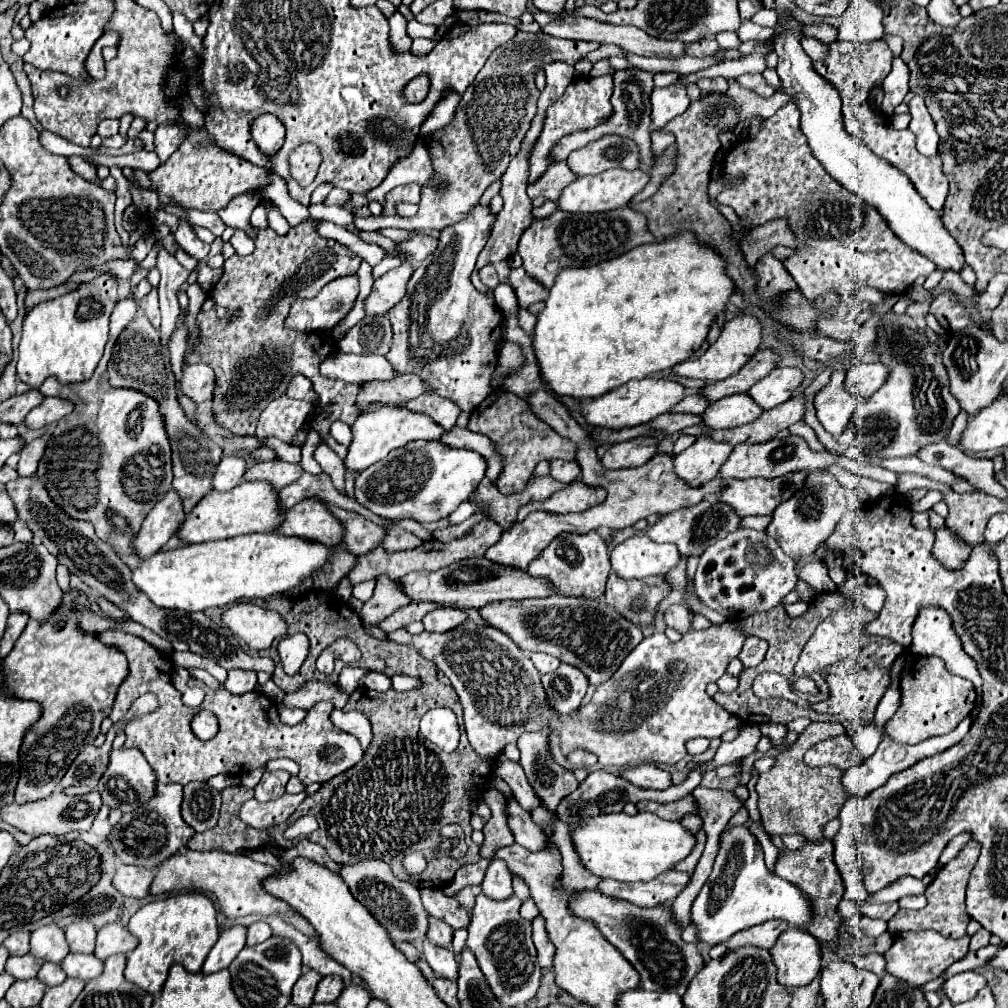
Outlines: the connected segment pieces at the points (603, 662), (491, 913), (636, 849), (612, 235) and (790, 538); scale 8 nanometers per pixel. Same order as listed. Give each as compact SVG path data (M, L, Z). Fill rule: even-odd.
M548 596L548 598L538 598L538 600L500 600L500 602L488 602L484 608L478 608L478 614L486 624L510 634L510 638L524 652L554 654L562 662L580 668L588 676L590 684L594 684L594 686L608 680L612 676L612 672L616 672L616 668L622 664L622 660L642 640L642 630L636 628L636 624L632 624L624 616L620 616L616 612L616 608L608 606L604 602L604 598L588 600L588 598L572 598L572 596Z
M480 894L470 916L468 942L466 946L474 952L492 992L504 1006L516 1006L532 1000L540 988L542 968L538 964L538 952L532 942L532 924L518 914L520 898L510 896L508 900L490 900Z
M618 812L582 820L580 826L572 830L572 840L582 864L590 872L602 878L624 882L648 882L664 872L674 870L676 864L682 862L698 844L696 836L680 822L662 820L650 812L638 812L634 816Z
M618 208L600 214L570 214L556 210L552 216L532 222L532 226L522 234L518 242L518 254L524 260L522 266L528 276L540 282L546 290L550 290L556 274L562 268L592 266L596 262L620 256L620 246L622 252L628 252L634 246L646 242L654 242L654 236L648 232L644 216L632 208Z
M810 472L804 488L796 492L788 502L780 504L780 508L776 508L766 532L778 542L778 546L784 550L786 556L790 556L796 564L800 564L802 558L814 554L816 546L834 532L834 526L838 524L844 512L846 512L844 488L838 484L834 474Z

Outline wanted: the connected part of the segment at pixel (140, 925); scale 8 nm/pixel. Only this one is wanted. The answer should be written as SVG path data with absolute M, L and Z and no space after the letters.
M184 892L166 900L142 906L128 922L128 932L138 938L138 946L126 956L124 978L148 994L158 994L166 982L168 968L178 962L188 972L200 972L204 958L218 940L216 908L200 892Z

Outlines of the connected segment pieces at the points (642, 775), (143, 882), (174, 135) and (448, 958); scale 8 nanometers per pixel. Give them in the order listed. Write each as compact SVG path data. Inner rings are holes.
M654 764L634 766L634 768L630 768L630 770L624 772L624 778L626 778L628 782L632 782L634 786L640 786L640 788L664 790L664 788L670 788L670 786L672 786L670 772L666 772L666 770L662 770L662 768L656 768Z
M122 864L114 876L116 890L120 890L124 896L144 898L150 894L150 884L154 880L154 872L144 866L128 866Z
M158 126L156 128L156 136L154 136L154 142L156 142L156 152L158 152L158 158L160 162L164 164L172 152L178 148L180 140L182 140L182 130L178 126Z
M424 940L424 958L430 964L430 968L436 972L436 976L446 980L458 978L458 960L450 950L436 948L434 944Z

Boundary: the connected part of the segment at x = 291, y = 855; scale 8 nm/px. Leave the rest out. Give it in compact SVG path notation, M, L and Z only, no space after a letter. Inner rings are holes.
M300 840L296 848L284 850L284 852L280 854L280 858L282 858L284 862L290 862L290 860L300 858L300 856L304 856L304 858L308 858L308 860L316 862L316 864L322 864L324 868L328 868L328 870L332 870L332 872L340 874L340 868L342 868L342 866L340 866L340 864L336 864L334 860L330 860L330 858L326 856L326 852L324 852L324 848L322 848L320 844L314 844L314 842L310 842L310 840Z

